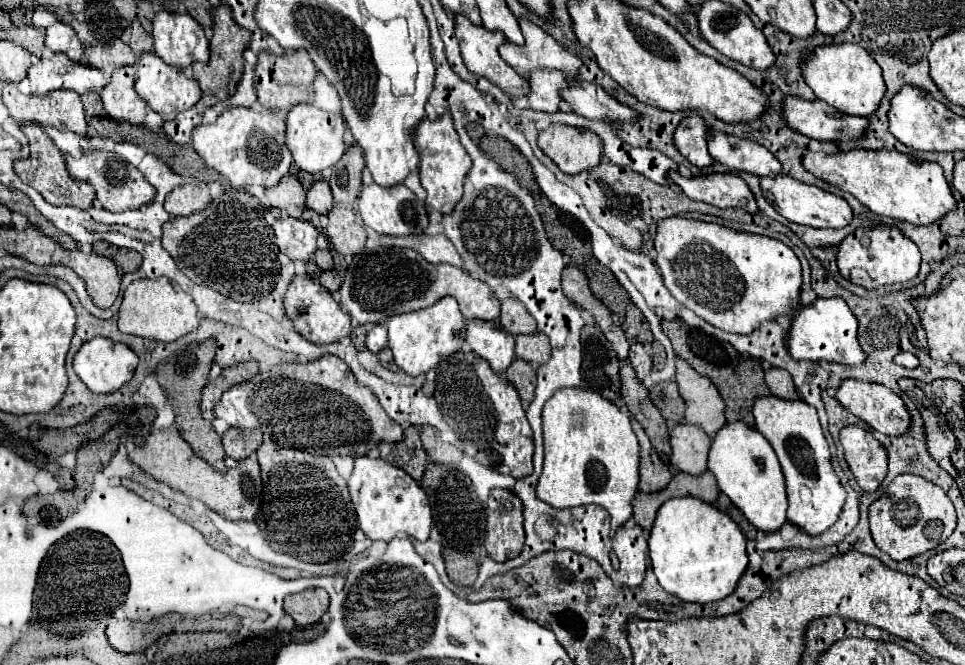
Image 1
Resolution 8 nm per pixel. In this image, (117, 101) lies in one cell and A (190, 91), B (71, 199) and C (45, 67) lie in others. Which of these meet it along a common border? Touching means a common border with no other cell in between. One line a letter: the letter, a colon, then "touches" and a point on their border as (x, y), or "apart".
A: touches (135, 88)
B: apart
C: touches (105, 84)

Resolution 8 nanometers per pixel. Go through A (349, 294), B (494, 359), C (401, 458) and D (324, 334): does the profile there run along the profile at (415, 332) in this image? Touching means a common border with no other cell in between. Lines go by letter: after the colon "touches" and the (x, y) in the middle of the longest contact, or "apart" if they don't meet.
A: touches (432, 305)
B: touches (465, 331)
C: apart
D: apart

